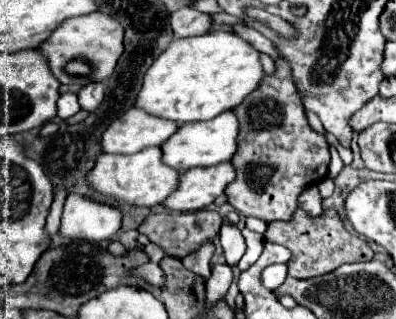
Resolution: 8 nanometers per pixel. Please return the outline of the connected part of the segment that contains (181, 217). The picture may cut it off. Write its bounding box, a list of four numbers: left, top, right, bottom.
[139,210,223,258]

